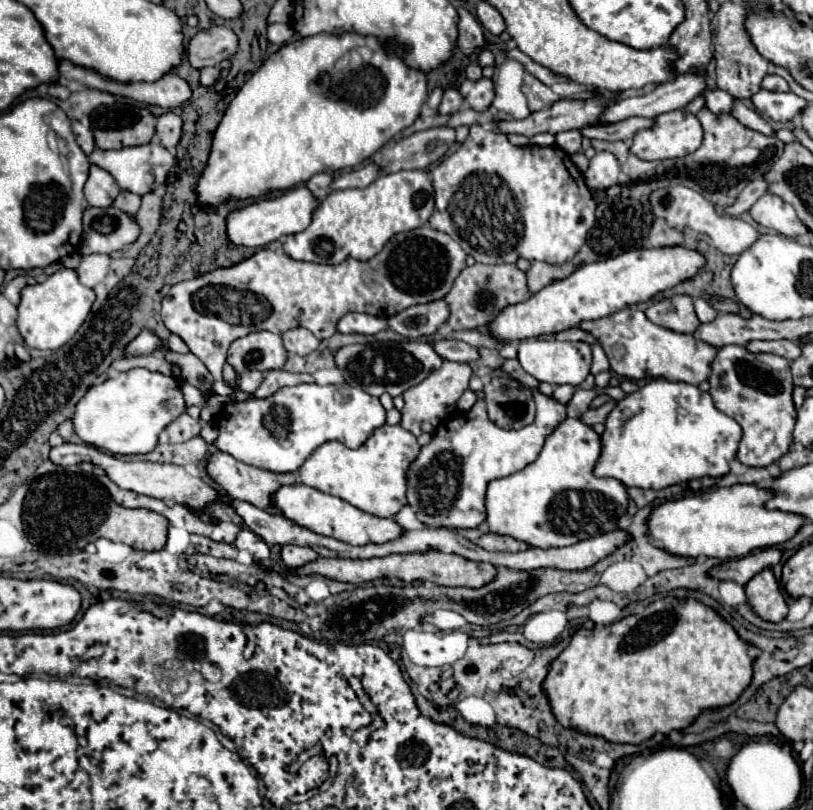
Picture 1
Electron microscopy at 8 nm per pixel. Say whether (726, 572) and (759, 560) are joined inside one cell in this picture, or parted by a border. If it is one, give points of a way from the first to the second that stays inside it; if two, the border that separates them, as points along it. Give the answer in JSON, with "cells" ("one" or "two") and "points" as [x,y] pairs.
{"cells":"one","points":[[739,577]]}

